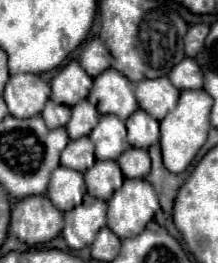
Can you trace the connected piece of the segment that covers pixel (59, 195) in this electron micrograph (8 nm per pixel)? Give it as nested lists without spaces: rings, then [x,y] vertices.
[[[58,167],[52,173],[46,195],[50,197],[56,209],[66,211],[66,209],[74,209],[74,205],[80,205],[84,193],[86,193],[84,175],[68,167]]]

